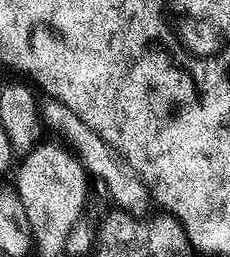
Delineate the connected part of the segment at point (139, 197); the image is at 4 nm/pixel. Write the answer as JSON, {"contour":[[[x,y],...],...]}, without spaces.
{"contour":[[[43,96],[40,101],[40,112],[43,126],[49,132],[51,129],[59,137],[55,138],[73,153],[74,158],[82,164],[83,169],[91,178],[99,177],[106,184],[111,199],[120,204],[117,206],[134,207],[130,205],[142,205],[148,201],[148,190],[142,182],[142,178],[135,177],[122,164],[114,150],[108,147],[108,143],[104,143],[104,139],[100,139],[100,135],[96,135],[96,131],[92,131],[92,127],[87,127],[73,111],[68,111],[68,107],[64,107],[64,103],[60,103],[54,97]]]}

